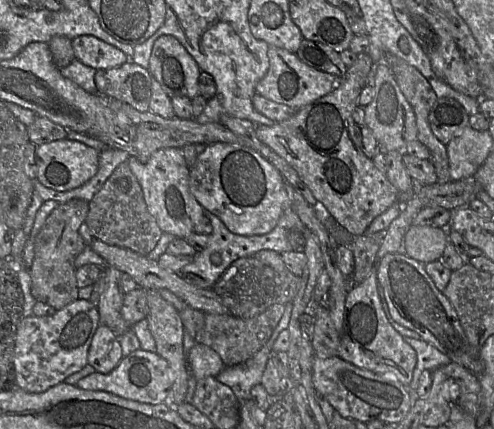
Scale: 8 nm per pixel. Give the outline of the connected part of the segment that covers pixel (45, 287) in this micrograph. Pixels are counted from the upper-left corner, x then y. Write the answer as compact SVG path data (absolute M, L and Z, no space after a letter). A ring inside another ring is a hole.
M82 199L59 203L47 217L35 240L34 259L29 267L31 294L36 301L48 304L57 311L78 299L74 259L85 248L79 228L88 211L89 202Z

